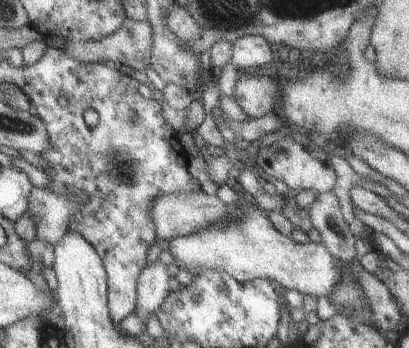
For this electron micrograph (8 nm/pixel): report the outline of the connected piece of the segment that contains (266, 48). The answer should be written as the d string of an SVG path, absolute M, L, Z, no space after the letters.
M245 35L232 42L228 61L241 72L268 66L271 56L275 58L274 47L262 36Z

